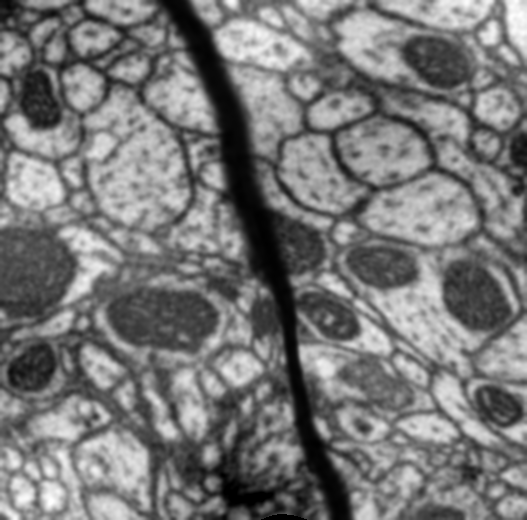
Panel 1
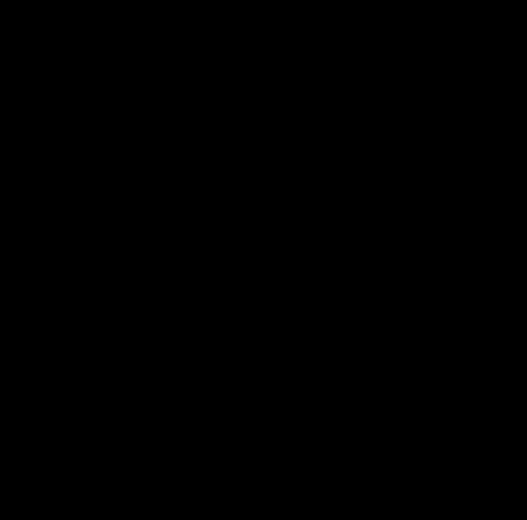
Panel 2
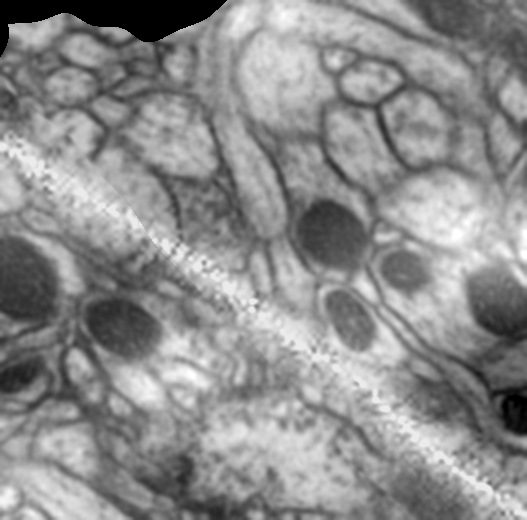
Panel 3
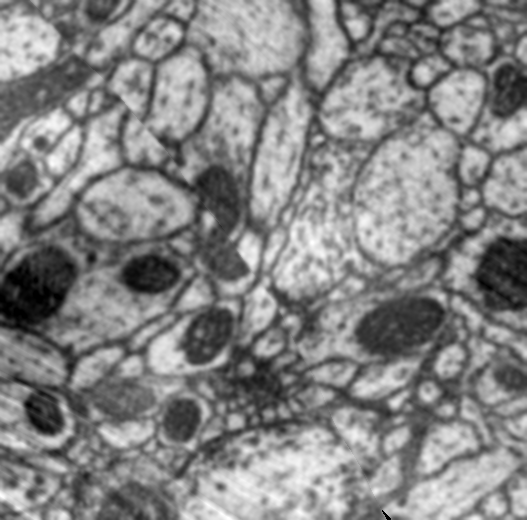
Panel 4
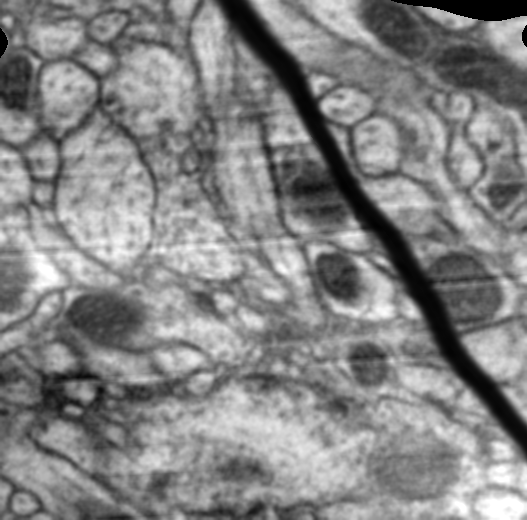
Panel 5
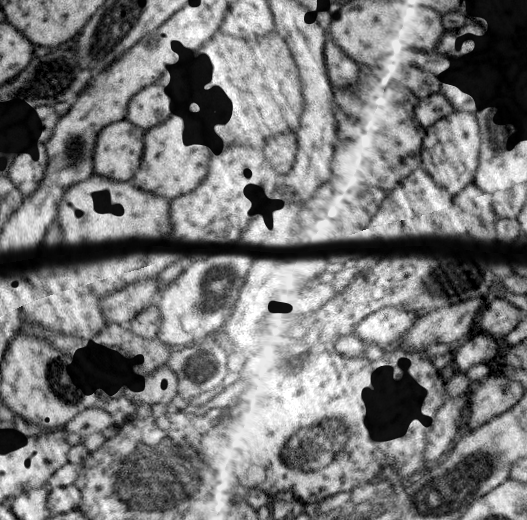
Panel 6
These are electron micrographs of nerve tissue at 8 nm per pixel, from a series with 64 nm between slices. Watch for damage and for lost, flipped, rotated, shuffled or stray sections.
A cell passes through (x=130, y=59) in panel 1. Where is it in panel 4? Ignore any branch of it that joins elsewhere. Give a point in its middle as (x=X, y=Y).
(x=430, y=68)

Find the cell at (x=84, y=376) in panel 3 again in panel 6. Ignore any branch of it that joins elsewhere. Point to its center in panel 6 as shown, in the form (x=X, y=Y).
(x=501, y=318)

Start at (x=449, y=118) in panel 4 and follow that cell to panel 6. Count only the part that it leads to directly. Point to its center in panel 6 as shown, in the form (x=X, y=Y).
(x=451, y=152)

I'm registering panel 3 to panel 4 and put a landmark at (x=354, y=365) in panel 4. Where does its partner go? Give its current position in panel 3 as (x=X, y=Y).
(x=154, y=363)

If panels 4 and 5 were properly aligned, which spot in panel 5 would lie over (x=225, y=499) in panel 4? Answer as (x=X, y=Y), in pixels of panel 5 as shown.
(x=322, y=455)

